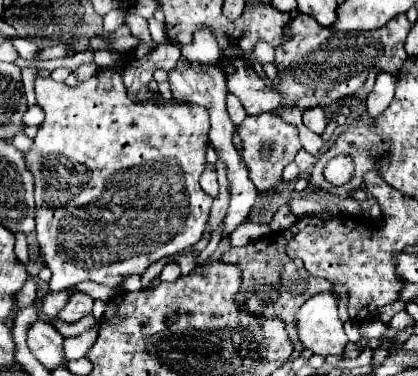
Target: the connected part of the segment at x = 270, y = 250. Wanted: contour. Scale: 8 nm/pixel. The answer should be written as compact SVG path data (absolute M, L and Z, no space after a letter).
M288 231L282 233L270 233L268 237L244 245L244 247L232 247L222 255L224 263L234 263L242 271L242 295L240 299L252 313L260 315L278 315L286 323L286 331L295 347L300 343L296 328L296 311L308 301L312 295L320 291L332 291L332 285L326 279L312 277L302 263L294 263L286 255L286 243L288 243Z

